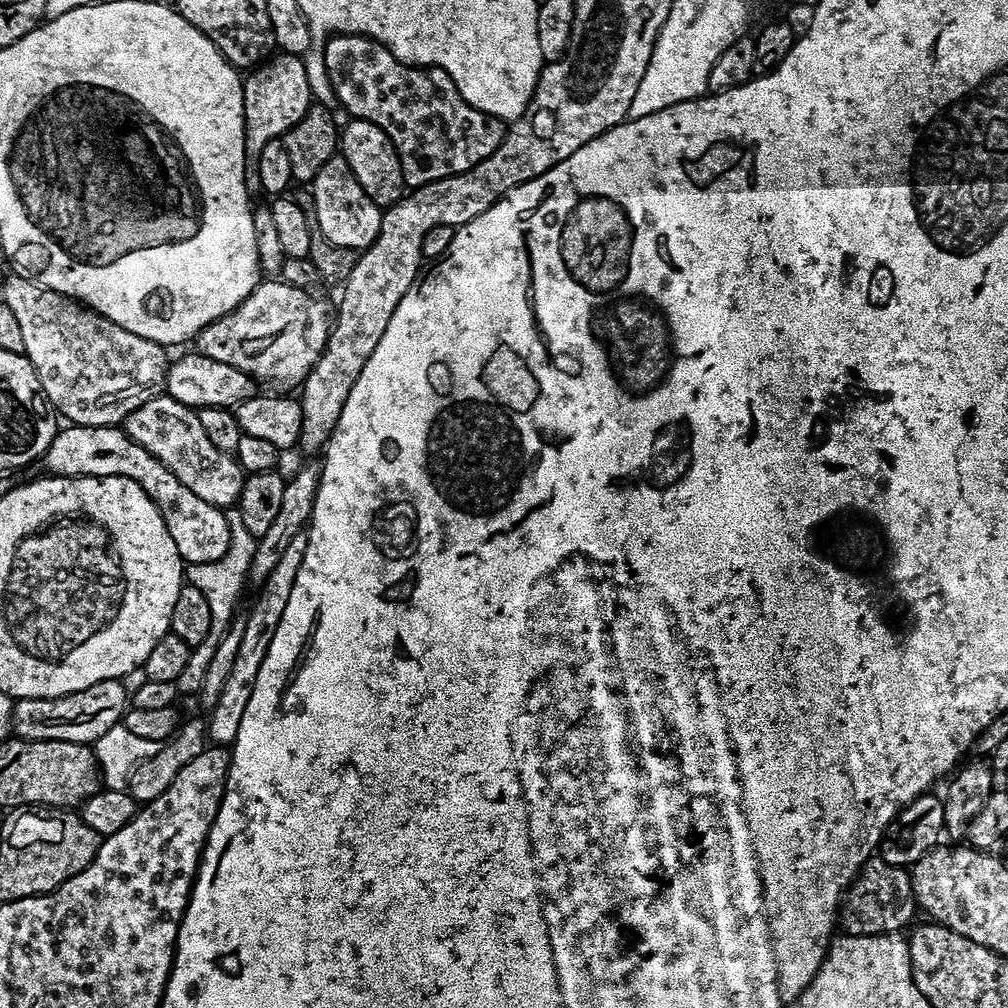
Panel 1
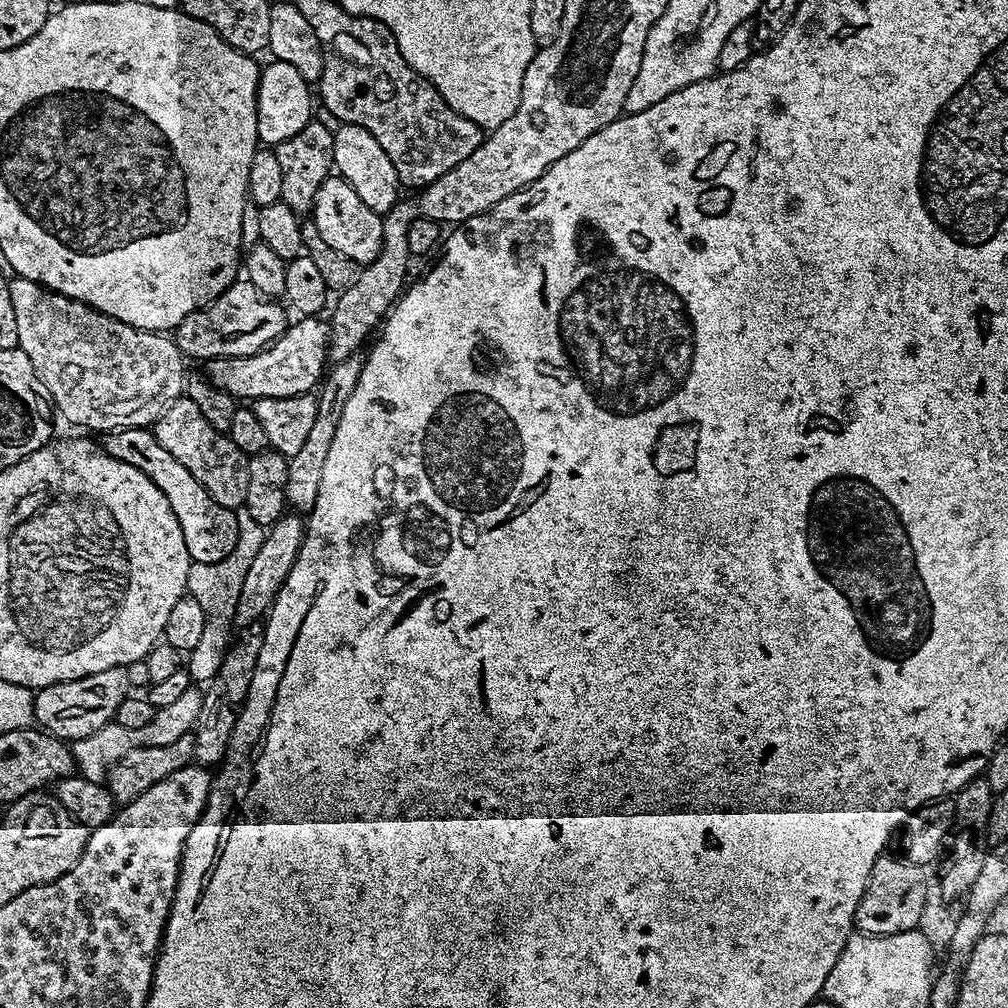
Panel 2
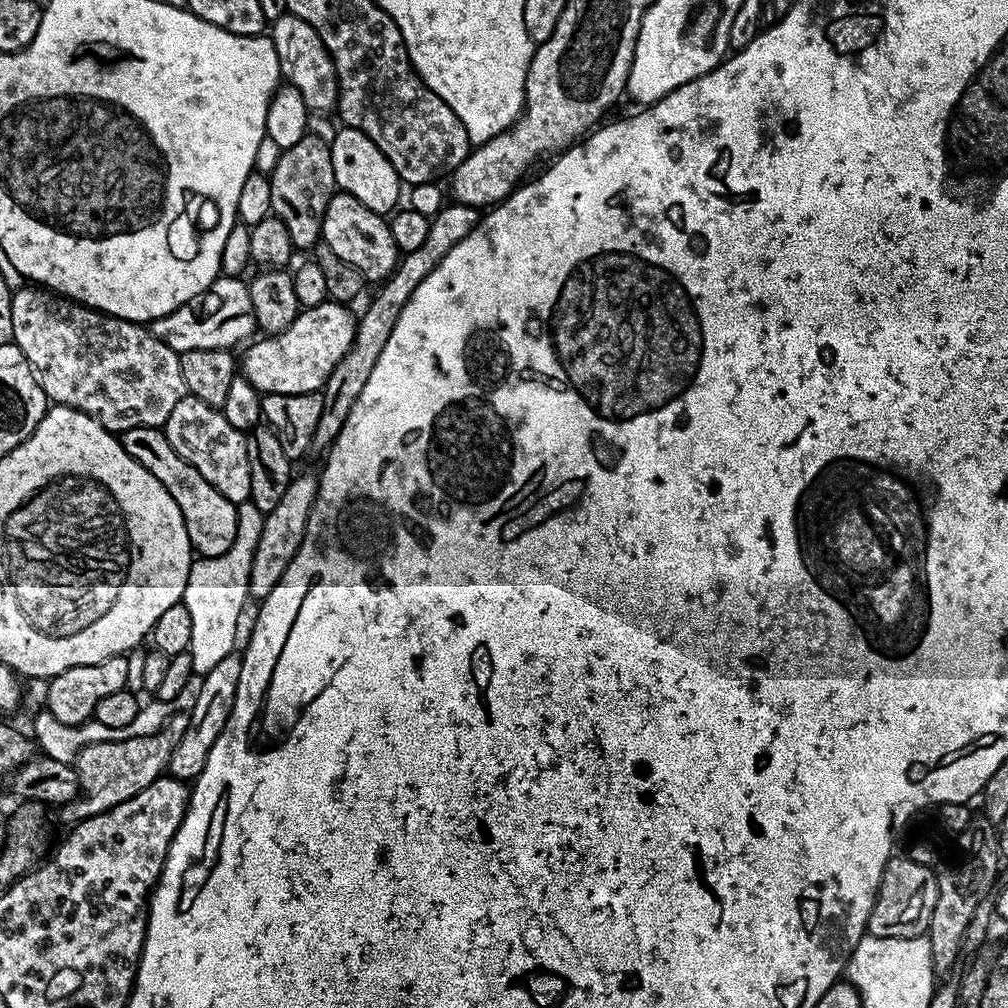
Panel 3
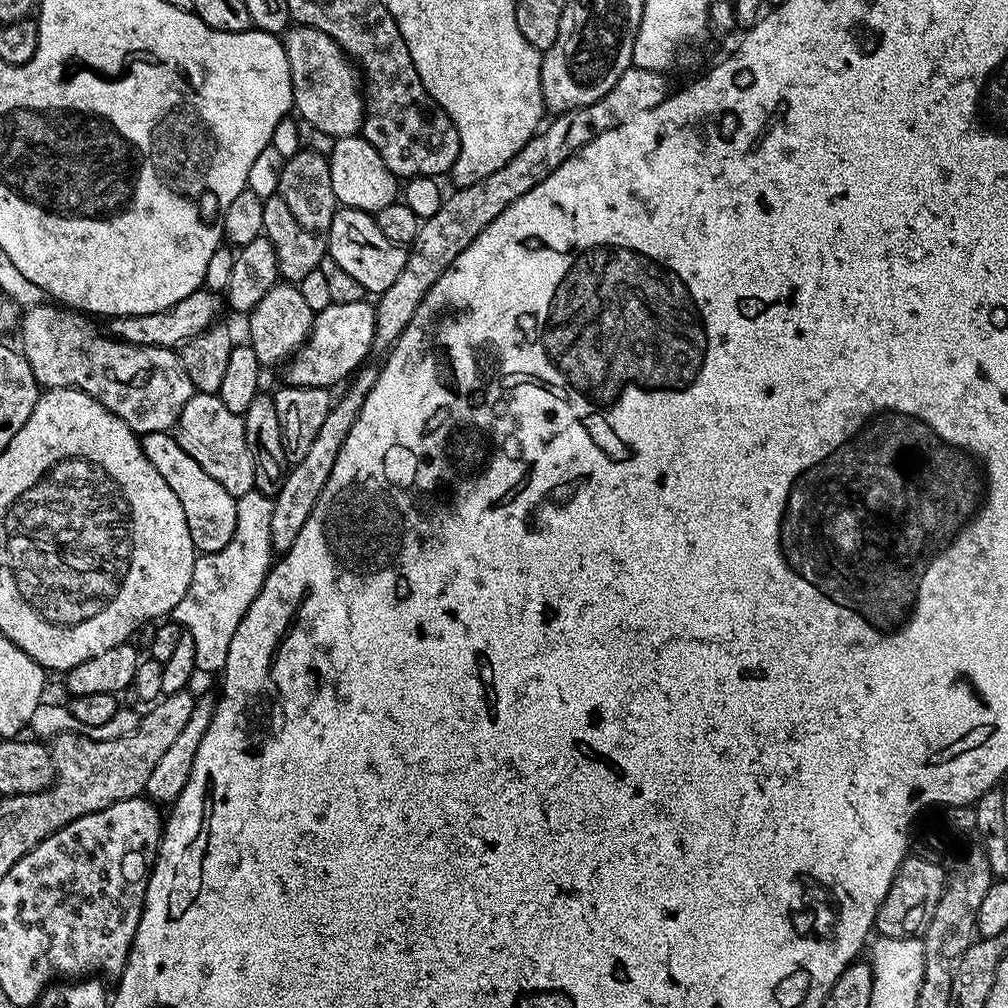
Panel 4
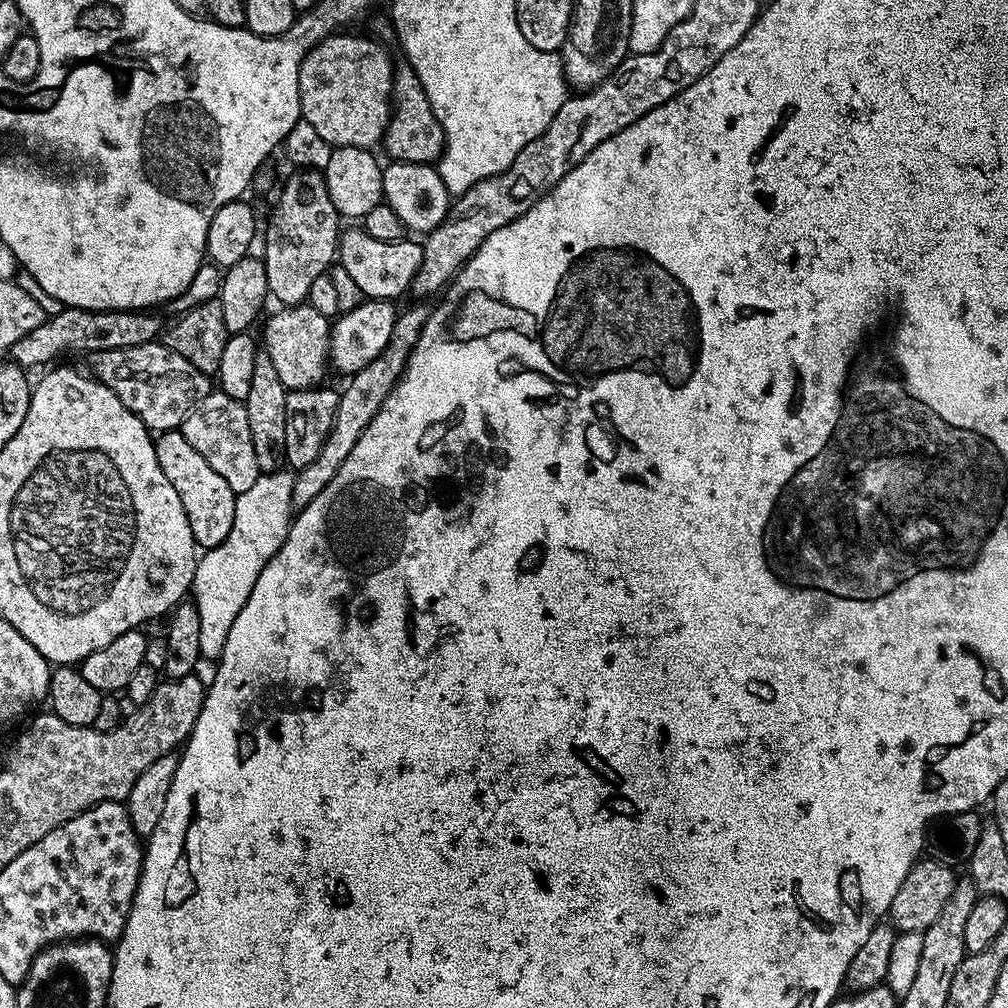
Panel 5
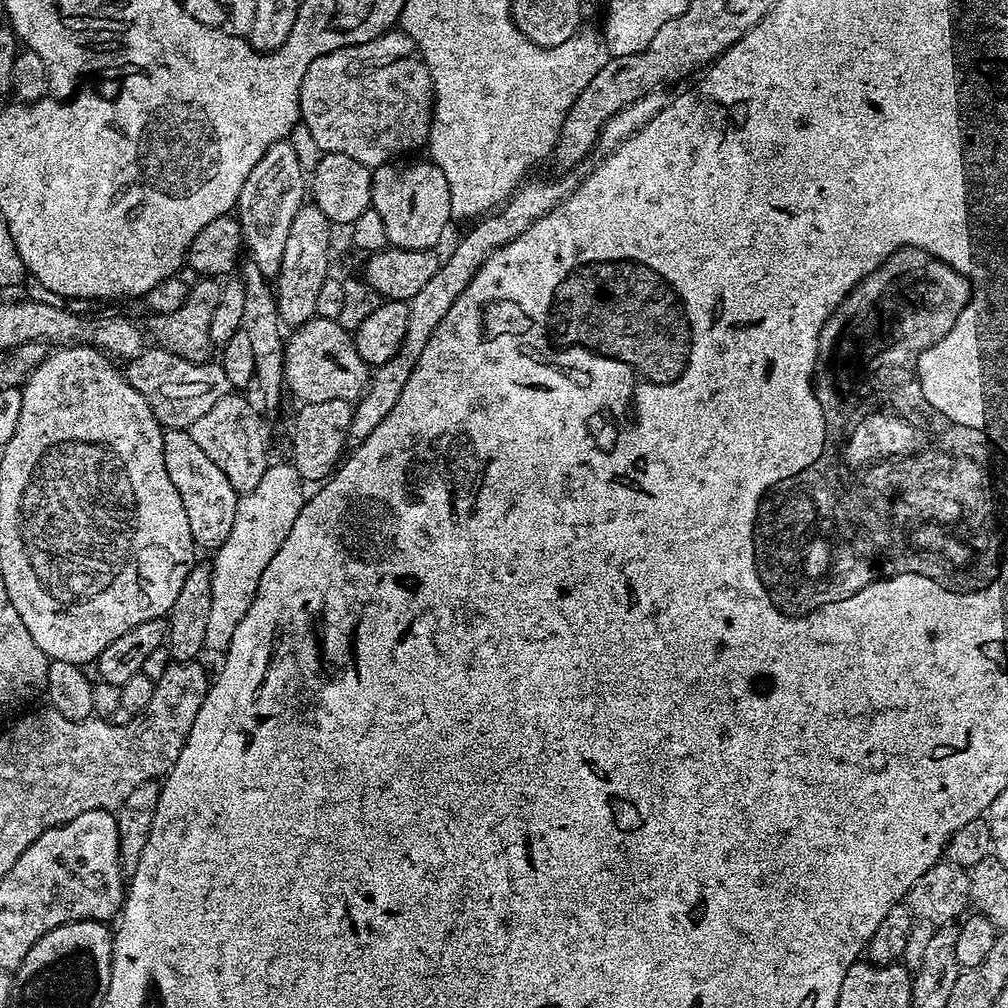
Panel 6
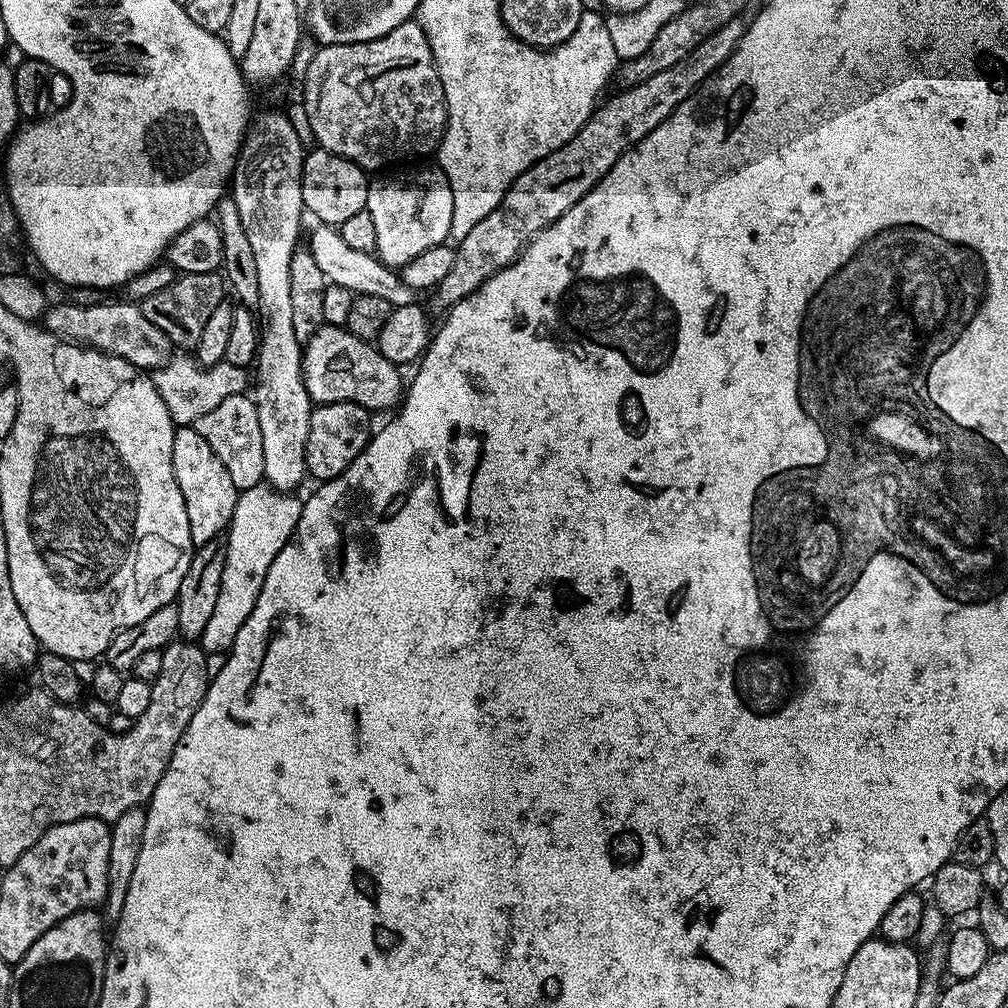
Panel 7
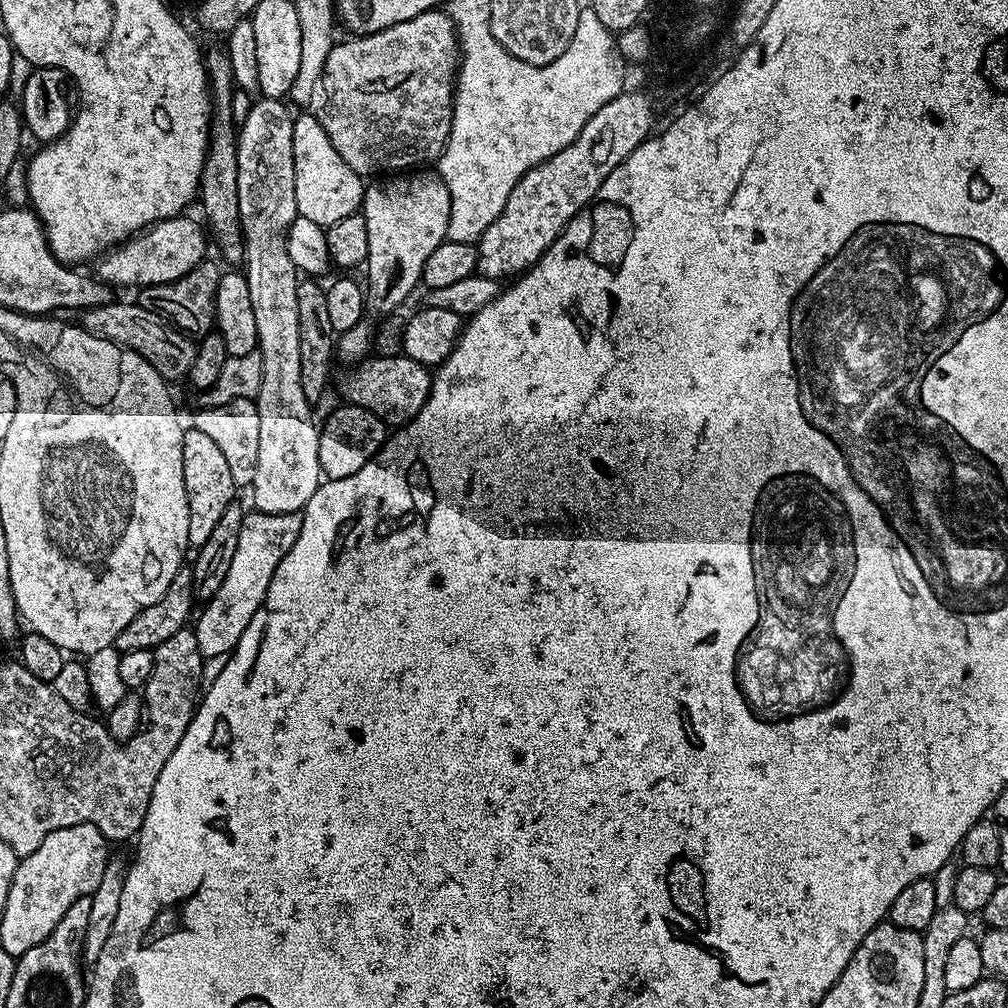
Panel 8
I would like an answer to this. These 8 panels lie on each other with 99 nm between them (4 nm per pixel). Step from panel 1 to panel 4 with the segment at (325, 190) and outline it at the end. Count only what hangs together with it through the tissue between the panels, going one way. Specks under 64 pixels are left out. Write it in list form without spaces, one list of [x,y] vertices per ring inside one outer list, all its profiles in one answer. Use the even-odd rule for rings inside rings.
[[[340,206],[330,222],[328,256],[338,262],[338,266],[342,266],[342,270],[354,278],[354,282],[359,282],[365,293],[379,294],[390,290],[398,274],[402,274],[402,266],[406,266],[408,254],[401,245],[390,242],[386,234],[378,230],[378,222],[373,213]]]

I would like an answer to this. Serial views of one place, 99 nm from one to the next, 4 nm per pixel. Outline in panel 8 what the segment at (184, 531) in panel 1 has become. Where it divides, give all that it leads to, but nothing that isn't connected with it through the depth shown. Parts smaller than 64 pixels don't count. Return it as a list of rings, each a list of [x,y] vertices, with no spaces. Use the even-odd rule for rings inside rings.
[[[194,426],[189,427],[182,438],[182,478],[190,506],[188,542],[193,549],[197,549],[206,542],[206,538],[210,538],[210,533],[214,531],[215,524],[222,519],[226,506],[234,502],[235,496],[232,495],[238,492],[238,486],[234,478],[230,478],[230,465],[222,455],[222,449]]]

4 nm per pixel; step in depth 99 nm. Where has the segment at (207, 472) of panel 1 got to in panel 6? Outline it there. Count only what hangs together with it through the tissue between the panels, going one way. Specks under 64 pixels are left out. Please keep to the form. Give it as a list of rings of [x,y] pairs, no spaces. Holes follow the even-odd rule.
[[[229,394],[214,402],[214,407],[207,414],[202,414],[198,422],[187,428],[194,442],[198,442],[199,448],[205,452],[206,458],[210,458],[210,462],[214,462],[214,466],[226,474],[237,494],[254,490],[270,463],[268,440],[264,437],[264,420],[260,417],[261,409],[257,408],[244,394]]]

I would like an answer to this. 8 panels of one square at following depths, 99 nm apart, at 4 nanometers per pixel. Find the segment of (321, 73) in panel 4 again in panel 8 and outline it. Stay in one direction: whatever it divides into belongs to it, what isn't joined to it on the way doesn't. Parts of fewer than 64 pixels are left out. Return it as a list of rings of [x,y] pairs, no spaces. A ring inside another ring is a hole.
[[[433,10],[418,14],[413,20],[398,22],[381,32],[356,36],[333,43],[330,58],[322,70],[319,91],[328,99],[328,108],[315,109],[316,121],[342,154],[342,162],[361,178],[396,174],[417,166],[439,161],[452,129],[452,98],[456,95],[456,70],[460,49],[456,28],[447,11]]]

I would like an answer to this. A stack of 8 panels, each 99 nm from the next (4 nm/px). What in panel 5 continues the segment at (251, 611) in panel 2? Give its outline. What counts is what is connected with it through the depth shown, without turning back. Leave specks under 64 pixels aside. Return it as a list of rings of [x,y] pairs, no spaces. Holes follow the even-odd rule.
[[[416,302],[413,308],[408,308],[405,312],[403,309],[394,322],[394,331],[390,333],[390,342],[386,342],[386,350],[382,350],[382,354],[378,354],[378,358],[374,358],[370,366],[362,366],[362,370],[351,373],[349,380],[352,381],[340,392],[338,410],[334,414],[334,426],[330,426],[330,434],[322,450],[318,452],[318,458],[314,458],[310,466],[299,469],[294,475],[293,509],[299,510],[310,502],[314,502],[314,498],[318,498],[318,494],[322,494],[322,490],[330,486],[334,474],[342,470],[342,462],[350,458],[350,450],[354,450],[358,438],[362,438],[366,426],[374,422],[374,414],[382,410],[382,402],[386,402],[390,390],[394,390],[394,386],[400,381],[400,375],[404,372],[406,362],[428,321],[430,308],[429,305],[424,304],[427,303]]]

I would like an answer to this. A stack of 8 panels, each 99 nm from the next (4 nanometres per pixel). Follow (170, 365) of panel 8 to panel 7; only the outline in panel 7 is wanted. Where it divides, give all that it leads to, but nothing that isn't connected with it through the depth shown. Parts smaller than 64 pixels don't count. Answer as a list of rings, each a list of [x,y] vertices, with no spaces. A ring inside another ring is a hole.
[[[139,303],[120,304],[62,304],[51,305],[42,317],[43,327],[60,340],[80,344],[83,348],[96,348],[111,356],[122,358],[141,370],[161,368],[174,355],[174,346],[154,322],[142,314]]]

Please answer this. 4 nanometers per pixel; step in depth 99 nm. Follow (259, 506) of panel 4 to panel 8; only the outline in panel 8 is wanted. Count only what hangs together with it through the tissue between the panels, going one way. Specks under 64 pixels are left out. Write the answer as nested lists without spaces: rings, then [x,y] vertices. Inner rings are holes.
[[[249,511],[242,522],[242,534],[238,534],[238,547],[234,549],[234,559],[230,562],[230,570],[226,570],[226,578],[222,586],[218,586],[218,594],[203,605],[204,608],[194,620],[194,631],[198,638],[198,650],[205,658],[220,656],[224,658],[235,649],[242,638],[246,626],[250,626],[250,618],[264,604],[266,590],[270,590],[270,578],[274,578],[274,570],[278,570],[278,562],[282,562],[285,552],[289,552],[298,542],[298,534],[302,530],[303,515],[300,512],[290,514],[266,514]]]

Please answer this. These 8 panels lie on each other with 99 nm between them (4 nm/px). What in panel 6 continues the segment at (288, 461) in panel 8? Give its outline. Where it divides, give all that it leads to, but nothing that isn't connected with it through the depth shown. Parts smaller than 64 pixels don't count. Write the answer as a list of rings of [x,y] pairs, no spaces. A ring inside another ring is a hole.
[[[280,140],[262,158],[258,158],[258,166],[250,170],[250,178],[242,186],[240,196],[236,200],[240,229],[244,235],[244,248],[254,262],[258,262],[258,270],[269,278],[280,273],[282,250],[286,248],[286,234],[290,234],[290,225],[294,222],[294,214],[298,214],[306,200],[306,172],[298,164],[297,155],[288,140]]]

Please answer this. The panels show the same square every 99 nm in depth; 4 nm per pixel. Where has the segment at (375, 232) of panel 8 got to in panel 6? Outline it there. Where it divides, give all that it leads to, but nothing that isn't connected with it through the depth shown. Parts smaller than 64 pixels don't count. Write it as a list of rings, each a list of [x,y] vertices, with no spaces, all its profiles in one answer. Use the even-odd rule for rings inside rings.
[[[404,158],[372,169],[372,207],[382,214],[389,245],[435,249],[444,227],[450,224],[450,186],[446,182],[446,174],[442,174],[431,159],[412,159],[416,158]]]

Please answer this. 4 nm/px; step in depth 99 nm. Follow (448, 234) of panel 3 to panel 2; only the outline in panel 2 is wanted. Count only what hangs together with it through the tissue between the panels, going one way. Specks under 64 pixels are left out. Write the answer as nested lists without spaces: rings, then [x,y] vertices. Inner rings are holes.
[[[352,355],[337,363],[332,369],[323,377],[319,385],[316,396],[318,414],[314,414],[310,435],[306,438],[304,445],[299,448],[298,454],[288,457],[286,505],[296,514],[312,512],[318,502],[318,485],[322,482],[322,469],[326,466],[326,454],[330,454],[330,442],[334,442],[338,422],[342,422],[342,410],[346,410],[346,402],[350,394],[354,394],[354,386],[358,386],[358,378],[364,369],[364,356]],[[332,369],[334,369],[333,372]]]

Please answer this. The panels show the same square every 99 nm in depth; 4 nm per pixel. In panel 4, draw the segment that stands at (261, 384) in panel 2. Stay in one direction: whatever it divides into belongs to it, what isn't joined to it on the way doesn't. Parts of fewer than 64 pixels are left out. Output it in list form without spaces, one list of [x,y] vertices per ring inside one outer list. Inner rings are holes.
[[[367,299],[341,304],[332,303],[326,306],[326,310],[315,313],[308,339],[287,361],[288,369],[284,372],[285,381],[303,388],[329,390],[335,389],[335,384],[343,385],[367,361],[364,359],[373,355],[375,321],[376,305]]]

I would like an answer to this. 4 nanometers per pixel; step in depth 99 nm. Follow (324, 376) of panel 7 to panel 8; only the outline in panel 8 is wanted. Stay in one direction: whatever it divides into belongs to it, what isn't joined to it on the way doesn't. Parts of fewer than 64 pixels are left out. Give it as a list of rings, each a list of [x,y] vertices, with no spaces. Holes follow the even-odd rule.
[[[397,354],[383,358],[365,358],[344,382],[344,398],[374,413],[385,425],[408,424],[422,410],[432,389],[433,373],[427,367],[414,362],[408,356]]]

